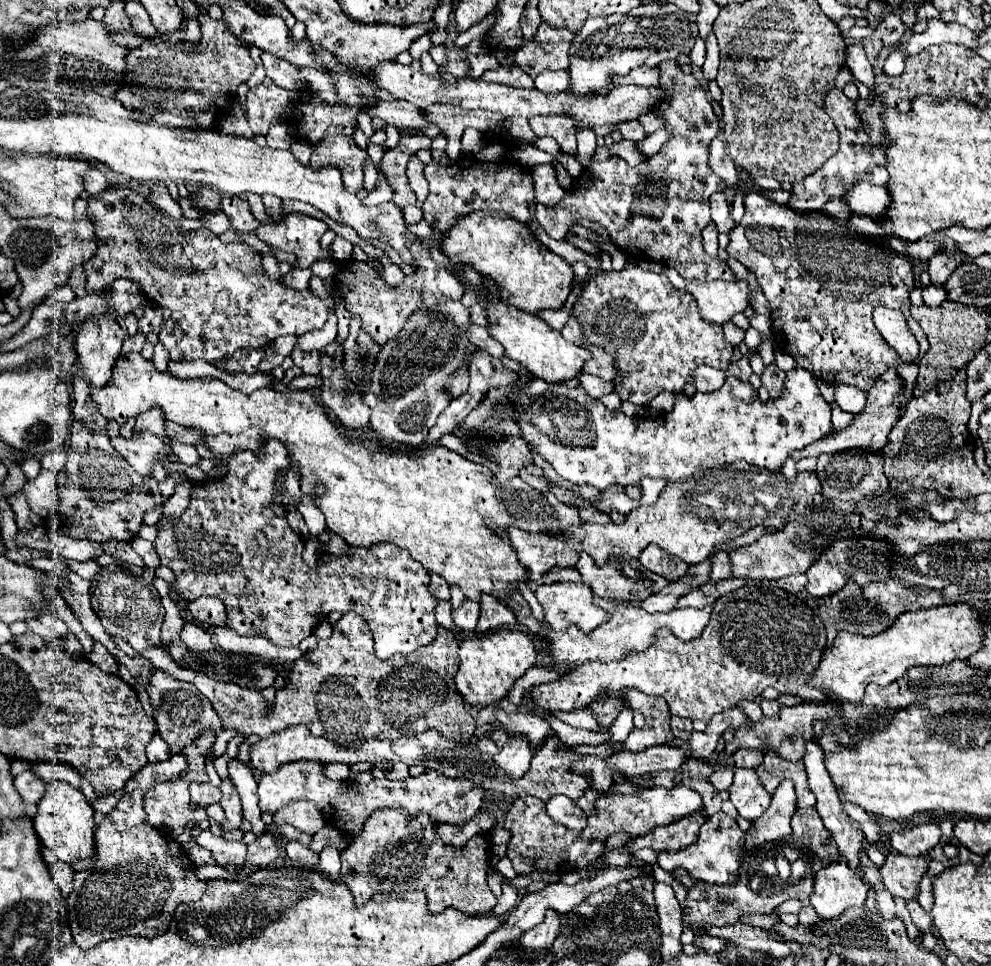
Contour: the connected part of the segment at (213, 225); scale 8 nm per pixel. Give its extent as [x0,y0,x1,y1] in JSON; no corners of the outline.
[178,210,231,235]

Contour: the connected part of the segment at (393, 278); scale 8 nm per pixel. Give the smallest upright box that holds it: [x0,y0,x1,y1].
[376,256,404,284]

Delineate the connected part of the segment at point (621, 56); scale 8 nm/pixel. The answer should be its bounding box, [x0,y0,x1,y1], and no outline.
[568,4,696,96]

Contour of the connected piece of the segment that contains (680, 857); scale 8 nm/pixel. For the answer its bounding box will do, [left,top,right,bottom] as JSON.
[658,812,744,884]

